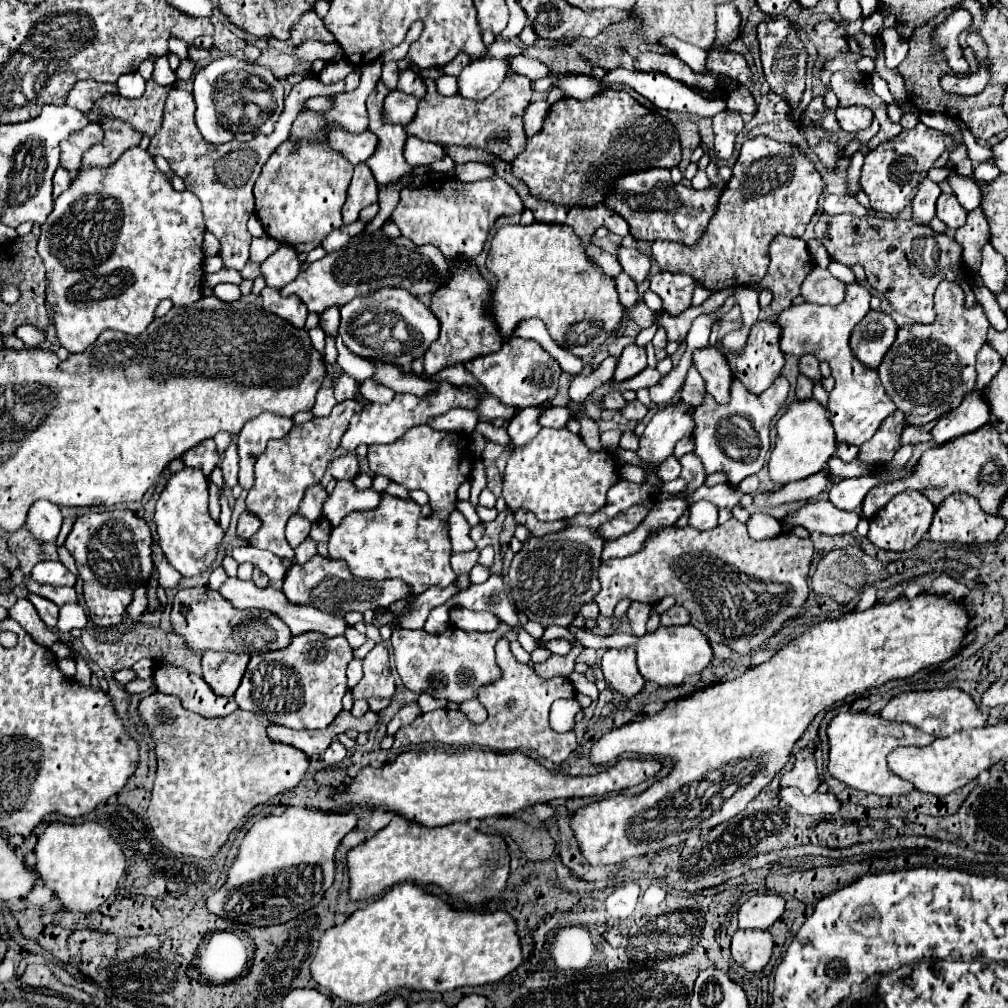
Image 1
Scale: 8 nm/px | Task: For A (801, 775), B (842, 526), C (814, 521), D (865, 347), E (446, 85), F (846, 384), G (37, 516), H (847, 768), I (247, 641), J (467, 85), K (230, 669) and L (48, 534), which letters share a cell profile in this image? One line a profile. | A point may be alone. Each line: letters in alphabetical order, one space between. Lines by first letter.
A
B C
D
E
F
G L
H
I
J
K

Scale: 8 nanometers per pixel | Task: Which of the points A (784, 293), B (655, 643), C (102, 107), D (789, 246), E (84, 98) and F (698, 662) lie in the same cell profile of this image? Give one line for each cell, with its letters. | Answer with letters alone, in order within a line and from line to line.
A D
B F
C
E

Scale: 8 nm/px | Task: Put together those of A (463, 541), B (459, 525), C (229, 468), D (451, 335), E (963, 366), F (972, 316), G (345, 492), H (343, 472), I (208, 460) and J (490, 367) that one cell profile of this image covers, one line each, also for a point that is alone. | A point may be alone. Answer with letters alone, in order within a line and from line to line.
A B
C
D
E F
G
H
I
J

